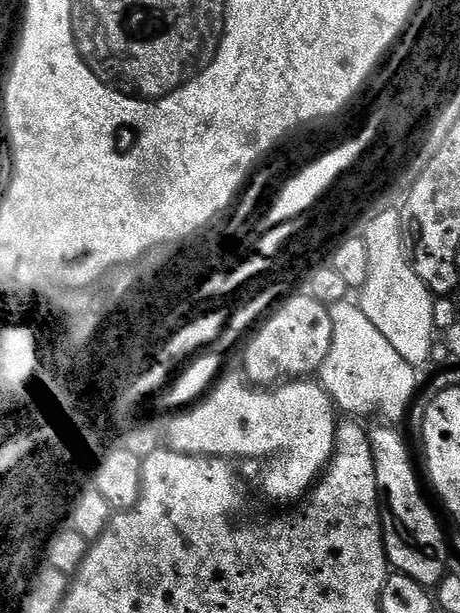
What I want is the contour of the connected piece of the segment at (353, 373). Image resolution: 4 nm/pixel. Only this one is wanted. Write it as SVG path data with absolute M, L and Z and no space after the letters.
M351 300L334 302L329 307L332 316L332 347L320 367L317 378L331 401L344 415L380 414L380 419L391 424L407 414L415 398L416 367L410 366L402 356L377 332L369 316Z

